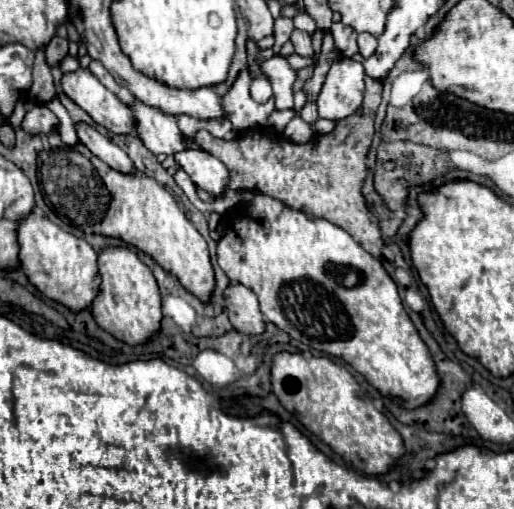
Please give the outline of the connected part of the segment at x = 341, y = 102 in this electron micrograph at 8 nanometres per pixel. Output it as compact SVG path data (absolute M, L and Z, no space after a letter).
M333 62L327 74L331 80L323 82L321 92L317 94L319 118L343 120L355 114L363 104L365 94L365 68L359 62Z

